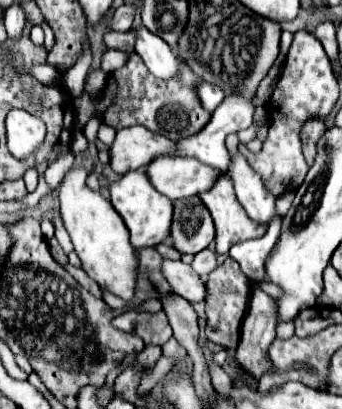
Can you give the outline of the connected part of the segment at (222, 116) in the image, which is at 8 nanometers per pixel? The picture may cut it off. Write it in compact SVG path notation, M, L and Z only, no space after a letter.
M230 95L226 97L218 109L212 113L212 119L208 121L208 125L204 129L200 129L196 135L190 135L186 139L178 139L176 141L176 157L194 157L206 165L218 167L220 171L226 171L228 167L228 149L224 145L224 139L228 133L236 133L240 129L246 129L252 125L252 115L254 115L254 103L252 99L242 99L240 95Z

